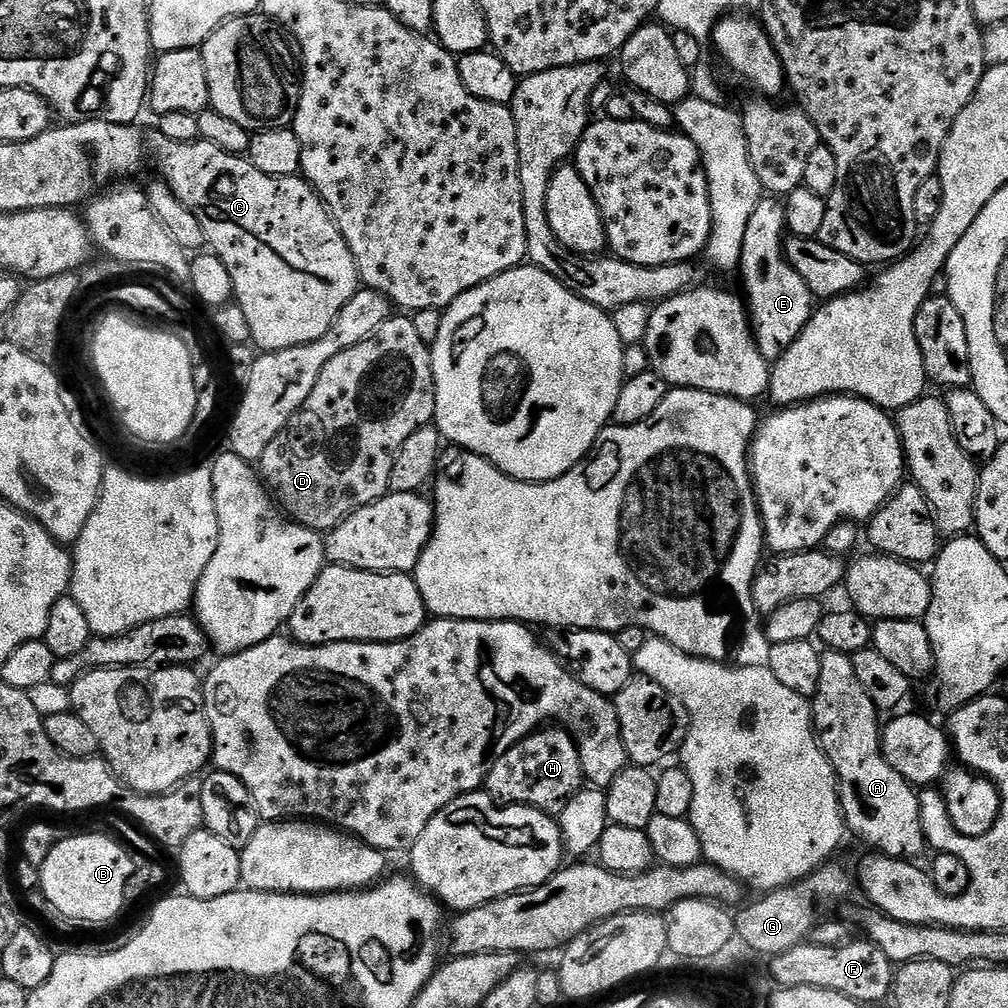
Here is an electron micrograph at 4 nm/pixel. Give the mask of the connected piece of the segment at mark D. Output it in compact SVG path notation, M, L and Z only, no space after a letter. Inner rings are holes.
M404 314L393 315L392 319L387 320L374 335L366 338L366 342L358 342L358 346L350 346L350 350L342 350L342 354L330 358L326 370L322 370L322 374L318 374L318 382L314 382L314 390L310 390L310 398L306 398L304 405L293 414L288 425L278 434L278 438L274 438L274 442L270 442L270 446L266 446L262 458L258 461L259 475L277 505L291 519L316 532L327 534L350 514L354 514L354 510L388 495L390 491L388 483L390 482L390 474L394 470L394 458L398 454L402 442L406 442L406 438L410 438L410 434L414 434L414 430L433 423L435 414L436 387L434 386L431 347L426 342L422 342L422 338L418 338L411 318Z

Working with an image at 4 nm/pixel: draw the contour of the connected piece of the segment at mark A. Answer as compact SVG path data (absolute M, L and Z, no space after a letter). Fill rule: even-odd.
M831 650L825 651L820 657L822 662L822 674L818 674L818 690L815 696L811 697L810 703L812 705L812 715L814 717L815 727L818 729L818 739L820 747L828 756L829 762L832 763L832 769L836 771L836 782L840 790L840 809L844 811L844 823L847 831L852 832L856 836L861 836L866 843L869 844L869 849L875 850L877 853L899 858L916 858L912 856L920 856L926 850L926 841L924 839L922 828L922 817L919 813L919 796L920 792L914 787L912 783L906 778L902 778L902 774L898 774L898 770L894 770L894 766L890 766L890 762L884 757L882 750L882 742L880 737L882 735L882 716L881 709L876 707L875 702L870 698L870 694L866 694L866 690L862 690L862 682L858 682L858 674L854 674L854 662L851 655L846 652L833 652Z

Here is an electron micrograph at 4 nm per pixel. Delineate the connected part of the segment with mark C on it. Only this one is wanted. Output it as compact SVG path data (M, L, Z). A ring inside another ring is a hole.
M159 130L153 131L152 160L164 183L174 190L176 200L202 222L207 247L230 270L232 295L246 313L252 344L266 353L290 350L290 346L302 346L322 338L334 318L338 318L342 306L354 298L361 282L346 238L342 238L327 206L308 181L299 175L267 176L244 156L231 156L201 139L192 144L170 142Z

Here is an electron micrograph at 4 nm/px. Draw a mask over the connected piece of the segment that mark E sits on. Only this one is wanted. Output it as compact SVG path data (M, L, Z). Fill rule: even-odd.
M764 198L750 214L750 223L746 225L746 239L742 242L742 258L738 276L744 279L743 299L746 301L748 318L752 321L752 333L756 345L765 360L779 360L794 341L804 333L812 319L814 297L806 282L790 266L784 257L786 239L786 214L779 199Z

